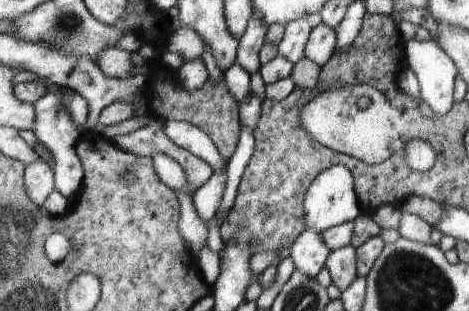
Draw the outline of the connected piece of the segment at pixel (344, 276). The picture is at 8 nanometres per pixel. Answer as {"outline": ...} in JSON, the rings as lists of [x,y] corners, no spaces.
{"outline":[[[349,245],[333,250],[327,258],[325,267],[329,270],[332,284],[344,292],[358,278],[356,270],[356,249]]]}

